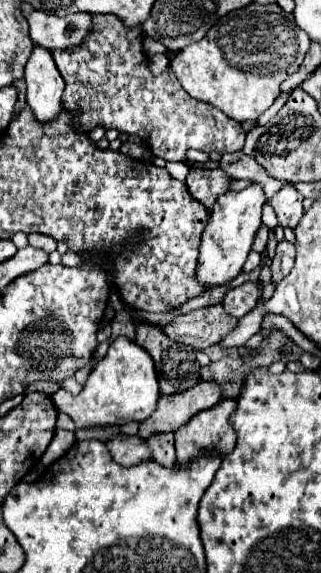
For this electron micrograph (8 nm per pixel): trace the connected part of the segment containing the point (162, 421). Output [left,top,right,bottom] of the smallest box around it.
[139,379,223,439]

